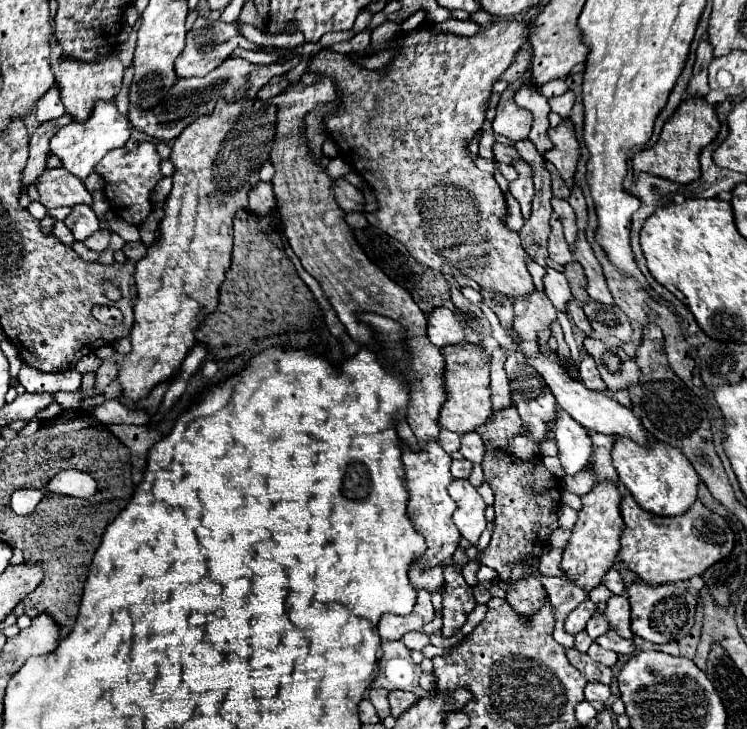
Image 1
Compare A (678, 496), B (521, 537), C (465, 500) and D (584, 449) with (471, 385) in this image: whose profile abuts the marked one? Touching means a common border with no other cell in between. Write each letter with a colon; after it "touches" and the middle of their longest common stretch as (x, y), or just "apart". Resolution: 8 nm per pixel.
A: apart
B: touches (484, 422)
C: apart
D: apart

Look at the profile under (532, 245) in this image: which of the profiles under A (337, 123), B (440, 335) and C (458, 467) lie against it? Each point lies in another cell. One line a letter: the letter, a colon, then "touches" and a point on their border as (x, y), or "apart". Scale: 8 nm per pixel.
A: touches (523, 247)
B: apart
C: apart

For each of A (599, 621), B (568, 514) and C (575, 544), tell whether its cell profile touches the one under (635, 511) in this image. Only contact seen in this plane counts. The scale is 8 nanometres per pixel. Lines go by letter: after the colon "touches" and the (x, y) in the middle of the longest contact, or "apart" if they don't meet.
A: apart
B: apart
C: touches (624, 525)

